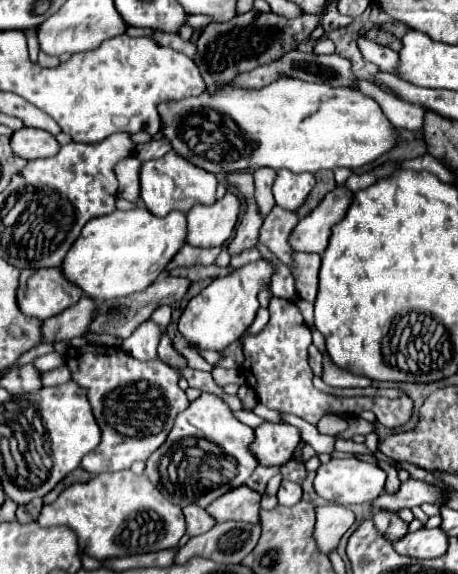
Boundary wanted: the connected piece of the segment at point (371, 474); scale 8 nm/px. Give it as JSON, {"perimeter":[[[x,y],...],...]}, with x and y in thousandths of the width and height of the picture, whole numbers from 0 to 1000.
{"perimeter":[[[775,796],[723,800],[714,810],[701,810],[692,817],[688,855],[710,873],[740,876],[740,880],[801,876],[801,873],[814,873],[832,862],[832,855],[841,852],[841,834],[845,834],[845,824],[836,817],[828,817],[823,810],[814,810],[814,807],[797,807],[797,803],[784,803]]]}

